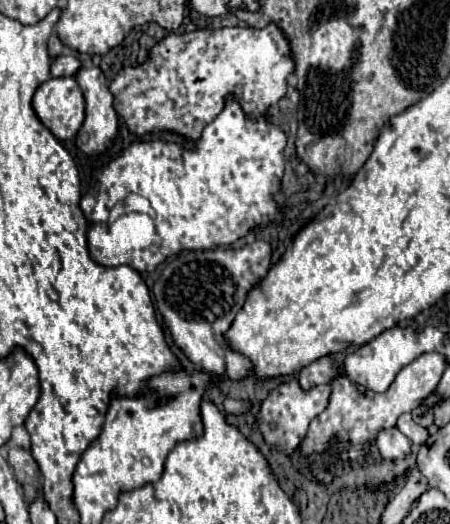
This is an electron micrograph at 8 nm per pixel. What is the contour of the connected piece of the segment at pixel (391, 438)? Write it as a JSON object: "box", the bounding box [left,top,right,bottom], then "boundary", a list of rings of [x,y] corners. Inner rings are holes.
{"box":[376,428,410,460],"boundary":[[[398,428],[382,430],[376,438],[376,444],[384,460],[402,460],[410,454],[410,440]]]}

